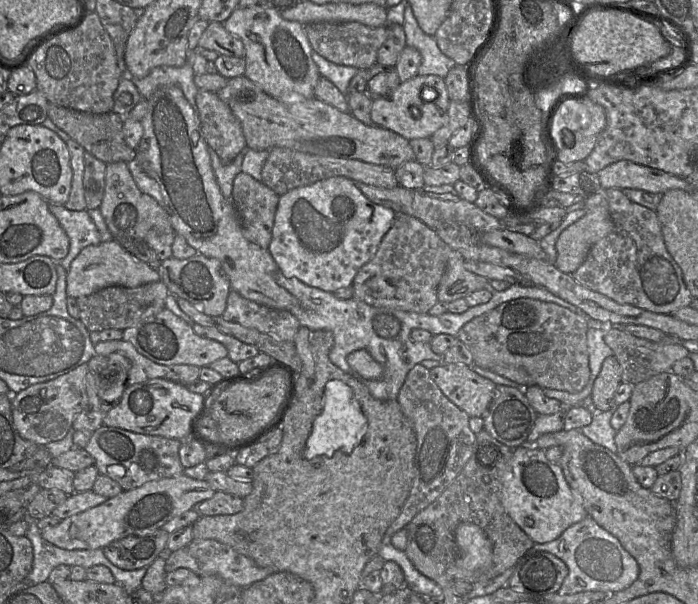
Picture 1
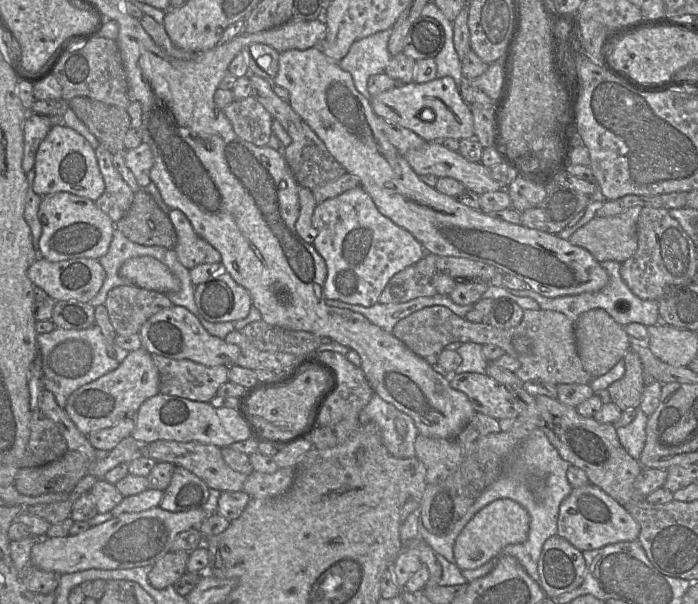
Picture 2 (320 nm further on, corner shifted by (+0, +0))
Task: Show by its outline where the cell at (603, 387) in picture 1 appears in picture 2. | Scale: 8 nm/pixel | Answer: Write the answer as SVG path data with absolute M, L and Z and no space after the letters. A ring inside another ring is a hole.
M630 349L625 354L623 361L625 364L623 377L607 388L611 402L622 412L639 408L645 387L643 364L638 354Z

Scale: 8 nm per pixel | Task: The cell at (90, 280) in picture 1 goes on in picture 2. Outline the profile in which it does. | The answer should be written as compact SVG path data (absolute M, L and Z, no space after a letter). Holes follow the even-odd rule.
M151 256L126 260L119 268L119 275L126 278L130 285L160 293L180 289L180 280L166 265Z

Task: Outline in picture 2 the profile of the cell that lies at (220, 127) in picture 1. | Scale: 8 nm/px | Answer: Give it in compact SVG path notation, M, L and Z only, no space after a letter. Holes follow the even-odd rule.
M253 96L233 100L221 110L238 137L255 146L267 145L273 118Z

